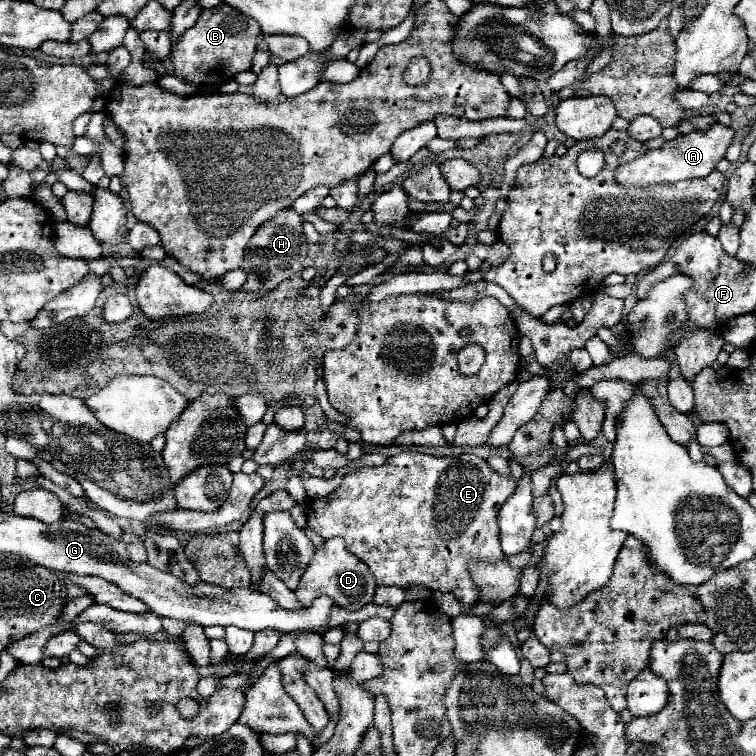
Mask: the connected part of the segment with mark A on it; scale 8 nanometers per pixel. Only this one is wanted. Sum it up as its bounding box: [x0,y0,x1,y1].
[615,123,735,187]

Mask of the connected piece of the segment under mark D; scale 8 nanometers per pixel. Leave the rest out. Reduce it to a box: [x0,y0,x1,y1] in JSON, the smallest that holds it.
[295,537,377,611]

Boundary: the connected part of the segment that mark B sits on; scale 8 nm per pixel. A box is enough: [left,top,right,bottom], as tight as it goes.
[171,3,261,85]

